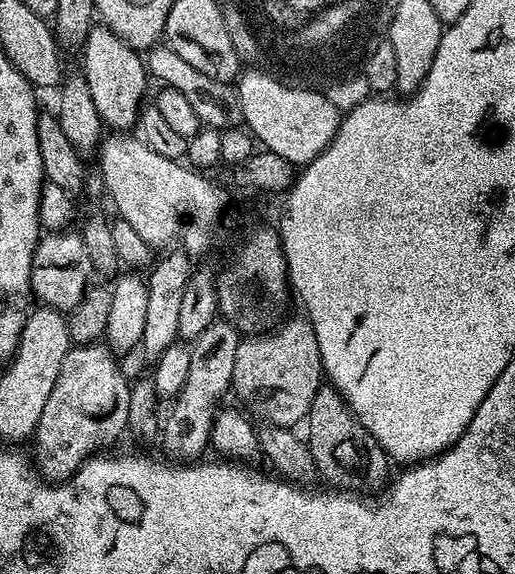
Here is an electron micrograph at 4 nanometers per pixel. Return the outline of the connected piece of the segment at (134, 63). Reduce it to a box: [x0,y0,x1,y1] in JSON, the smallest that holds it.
[83,25,147,133]

